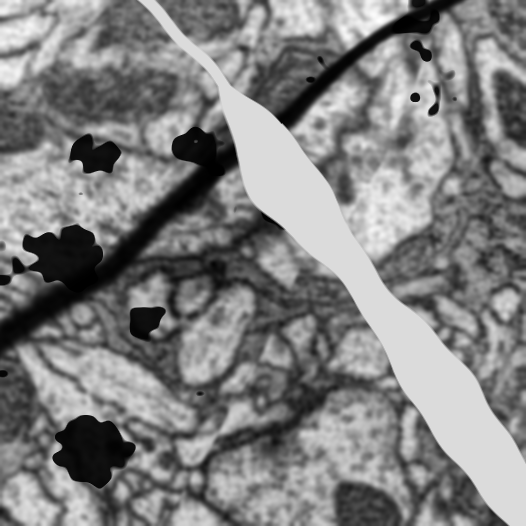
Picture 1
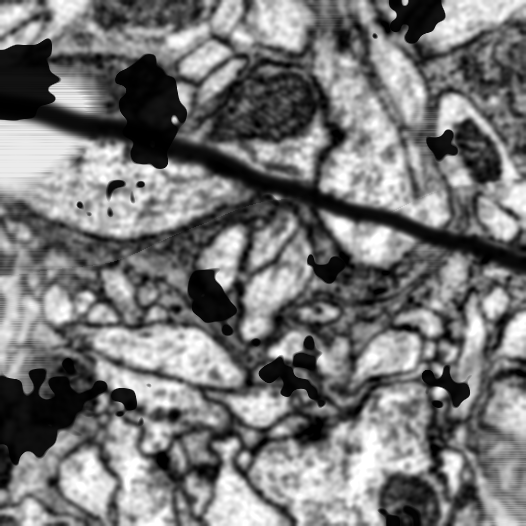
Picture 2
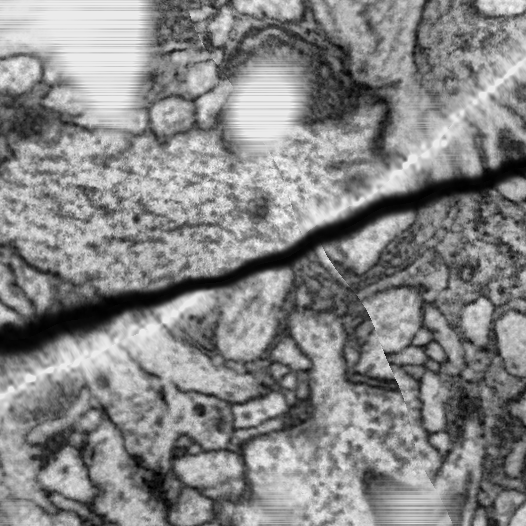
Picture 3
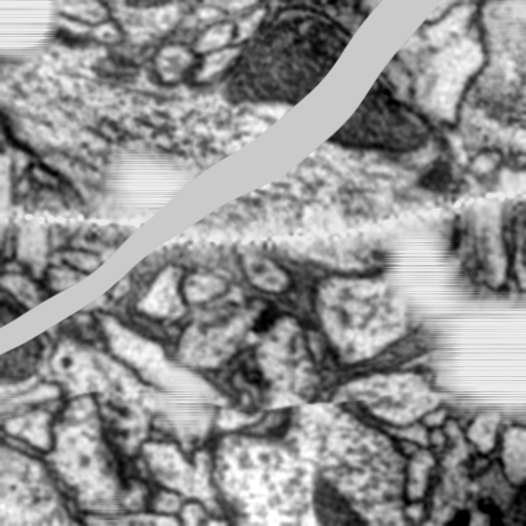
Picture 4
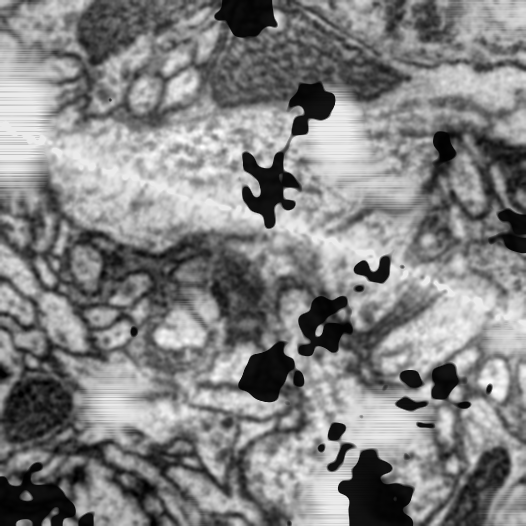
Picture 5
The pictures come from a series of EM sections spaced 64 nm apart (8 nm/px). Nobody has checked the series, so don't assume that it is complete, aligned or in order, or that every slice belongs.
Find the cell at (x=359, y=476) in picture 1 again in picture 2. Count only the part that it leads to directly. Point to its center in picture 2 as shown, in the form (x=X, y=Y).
(x=370, y=476)

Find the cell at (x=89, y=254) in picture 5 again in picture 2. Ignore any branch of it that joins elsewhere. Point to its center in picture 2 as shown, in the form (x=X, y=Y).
(x=116, y=287)

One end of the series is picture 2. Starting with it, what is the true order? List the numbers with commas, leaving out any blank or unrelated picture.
2, 1, 3, 4, 5

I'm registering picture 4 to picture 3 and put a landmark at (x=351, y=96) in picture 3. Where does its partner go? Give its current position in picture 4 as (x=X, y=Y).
(x=393, y=126)

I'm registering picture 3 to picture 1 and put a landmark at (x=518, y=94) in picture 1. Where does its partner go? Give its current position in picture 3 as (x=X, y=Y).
(x=512, y=134)

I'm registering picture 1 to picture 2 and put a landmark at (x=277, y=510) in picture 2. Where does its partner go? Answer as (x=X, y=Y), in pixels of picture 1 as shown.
(x=232, y=525)

